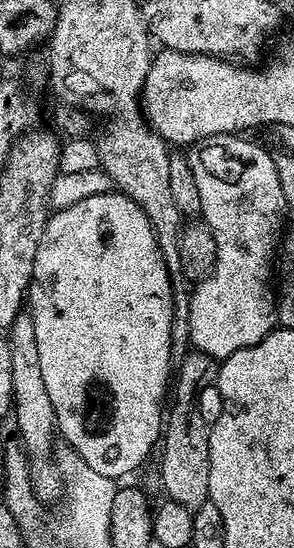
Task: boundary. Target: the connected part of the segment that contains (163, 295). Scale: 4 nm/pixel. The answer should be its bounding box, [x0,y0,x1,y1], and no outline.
[26,189,174,480]

